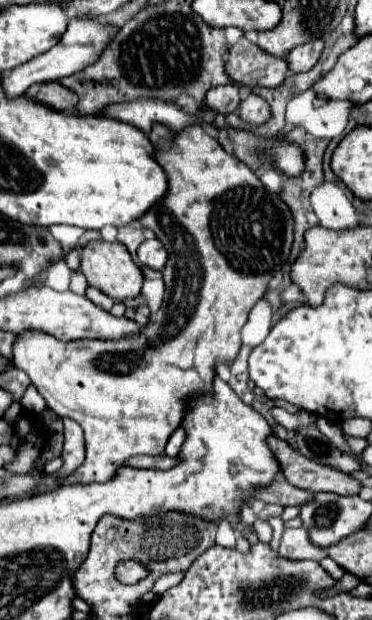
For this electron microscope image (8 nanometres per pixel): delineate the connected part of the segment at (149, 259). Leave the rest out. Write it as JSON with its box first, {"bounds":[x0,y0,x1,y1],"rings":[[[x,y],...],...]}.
{"bounds":[138,238,168,270],"rings":[[[158,238],[144,240],[138,248],[138,260],[152,270],[162,270],[166,264],[166,256],[168,254],[166,254],[166,250]]]}

